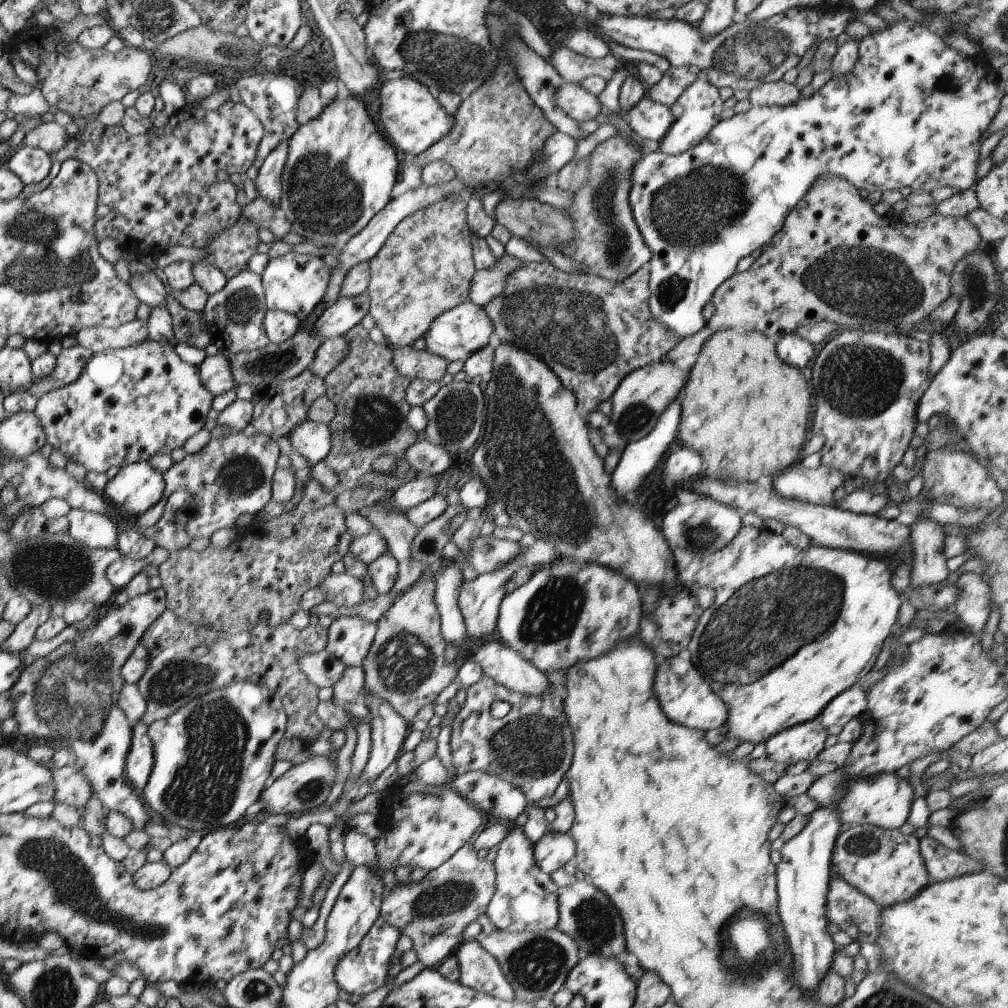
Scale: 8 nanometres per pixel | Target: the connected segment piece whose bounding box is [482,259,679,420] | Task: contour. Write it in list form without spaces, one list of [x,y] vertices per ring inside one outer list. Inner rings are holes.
[[[547,259],[527,262],[513,270],[507,276],[505,288],[482,306],[493,328],[488,345],[494,349],[499,344],[511,344],[543,360],[563,388],[573,392],[575,408],[585,420],[589,412],[597,411],[600,402],[611,398],[624,376],[645,364],[661,361],[675,344],[679,344],[677,336],[665,332],[649,312],[648,278],[647,263],[625,280],[611,282],[595,275],[565,273],[553,267]]]

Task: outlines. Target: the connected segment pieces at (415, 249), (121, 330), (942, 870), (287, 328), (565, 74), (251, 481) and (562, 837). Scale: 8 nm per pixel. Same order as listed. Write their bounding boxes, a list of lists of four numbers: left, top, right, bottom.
[[365,199,476,347],[74,319,147,353],[918,835,984,883],[262,309,300,347],[549,45,623,84],[137,432,280,539],[533,831,575,875]]

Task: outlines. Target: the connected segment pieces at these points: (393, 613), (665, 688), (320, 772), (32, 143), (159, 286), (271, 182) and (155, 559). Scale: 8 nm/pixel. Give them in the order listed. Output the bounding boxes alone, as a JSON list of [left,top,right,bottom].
[[360,565,457,724],[653,654,727,730],[258,755,336,816],[24,121,68,155],[127,271,168,308],[254,142,288,206],[105,547,159,588]]

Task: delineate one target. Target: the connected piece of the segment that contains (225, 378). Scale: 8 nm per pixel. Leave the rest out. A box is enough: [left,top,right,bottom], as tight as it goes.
[198,351,235,396]

